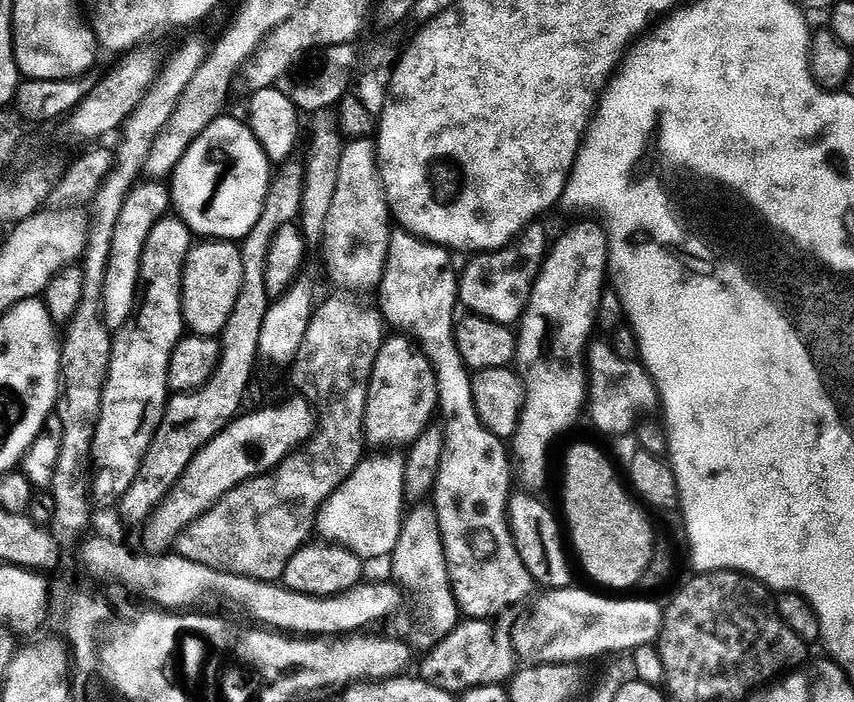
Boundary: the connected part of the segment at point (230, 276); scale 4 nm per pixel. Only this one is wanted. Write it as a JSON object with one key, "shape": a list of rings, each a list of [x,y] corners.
{"shape":[[[201,239],[193,243],[184,262],[184,277],[182,278],[182,310],[187,331],[193,336],[219,337],[223,333],[230,314],[238,302],[238,294],[244,291],[244,271],[242,270],[241,245],[231,240]]]}

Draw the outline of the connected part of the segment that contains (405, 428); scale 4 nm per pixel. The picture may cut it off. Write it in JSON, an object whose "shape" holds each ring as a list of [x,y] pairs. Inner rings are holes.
{"shape":[[[389,335],[381,343],[368,383],[368,394],[362,402],[365,438],[372,446],[410,446],[431,423],[430,416],[436,412],[440,402],[436,389],[436,372],[424,348],[411,335],[398,335],[402,336]]]}

